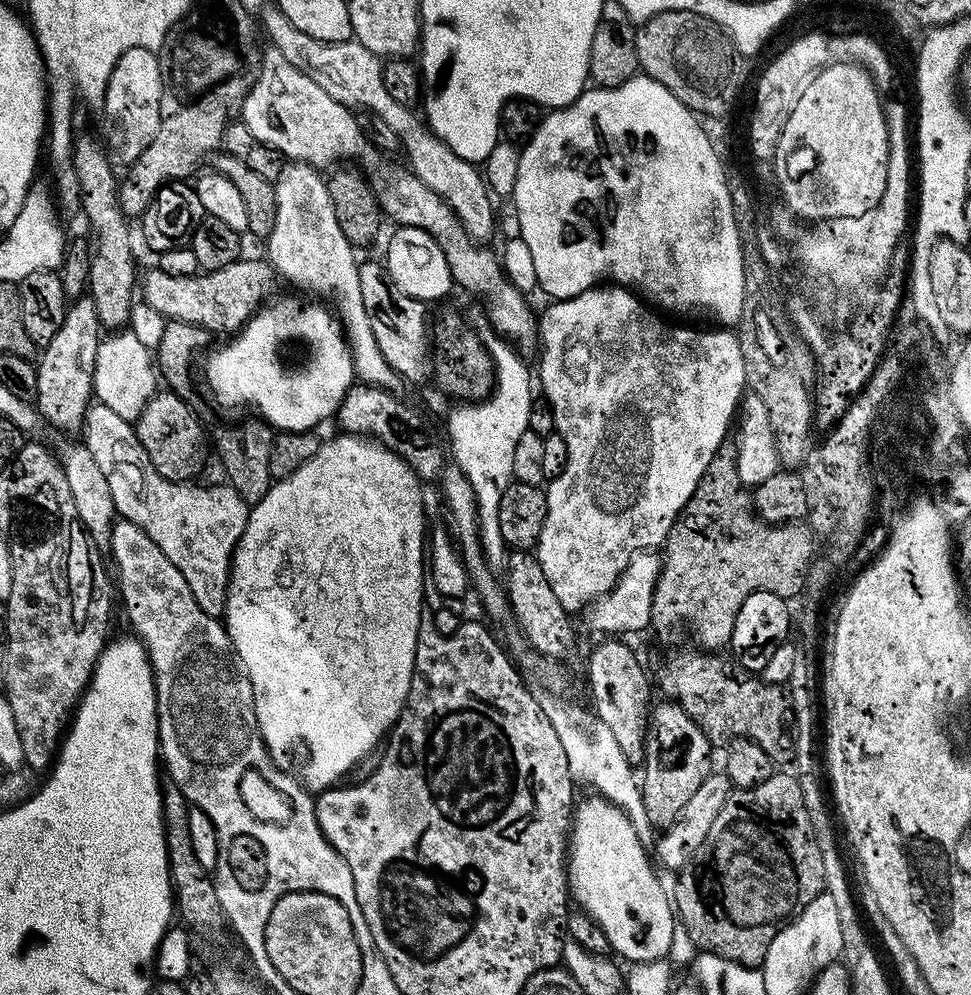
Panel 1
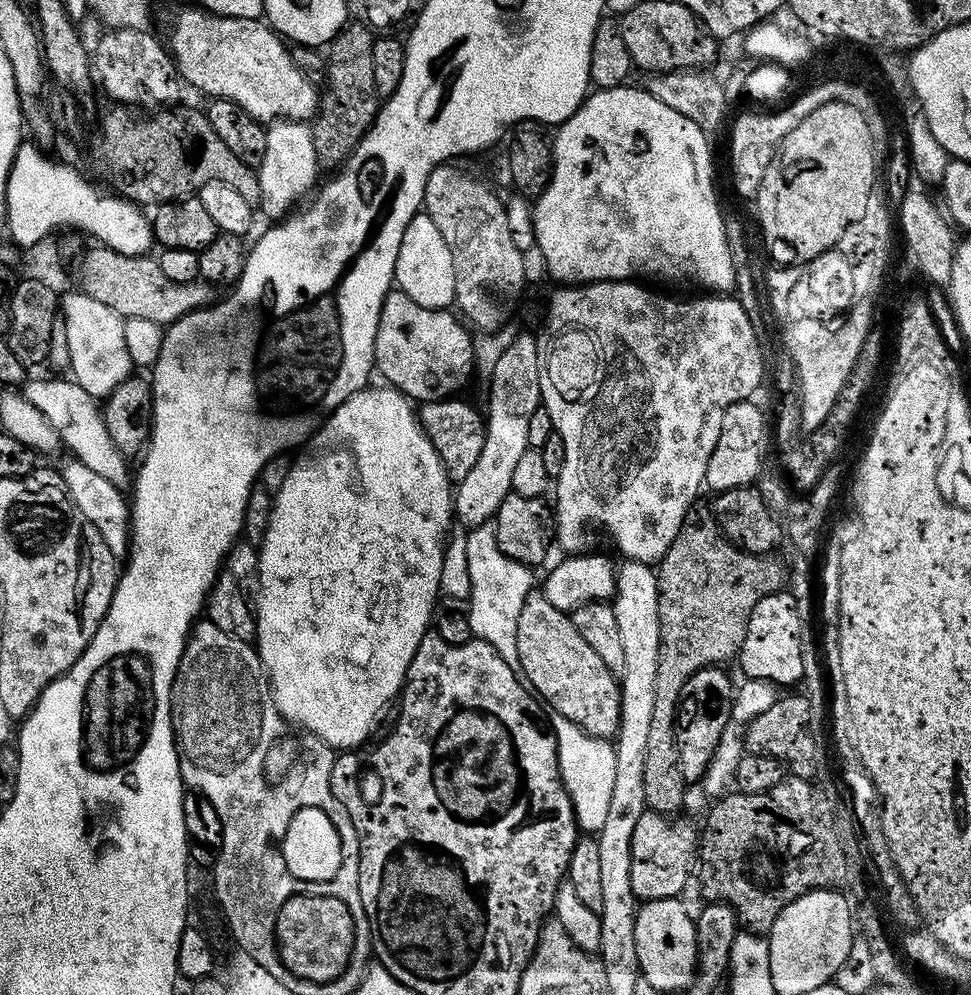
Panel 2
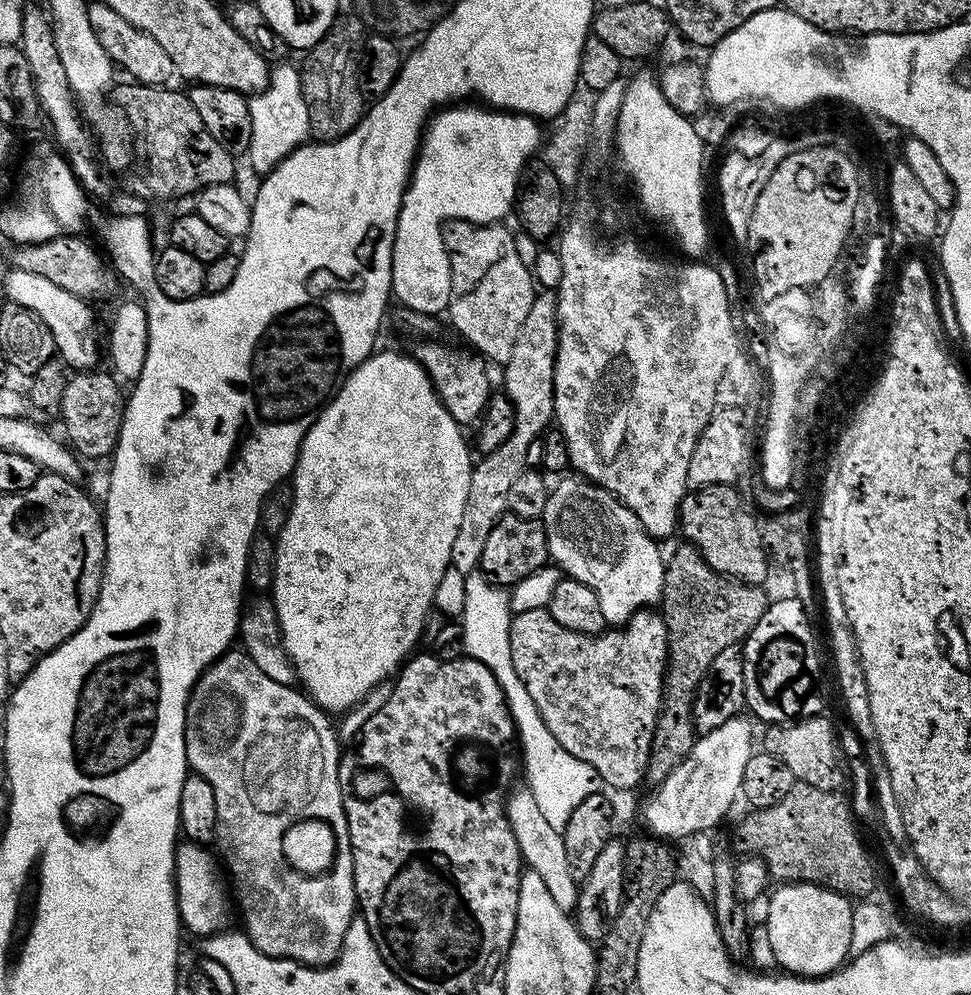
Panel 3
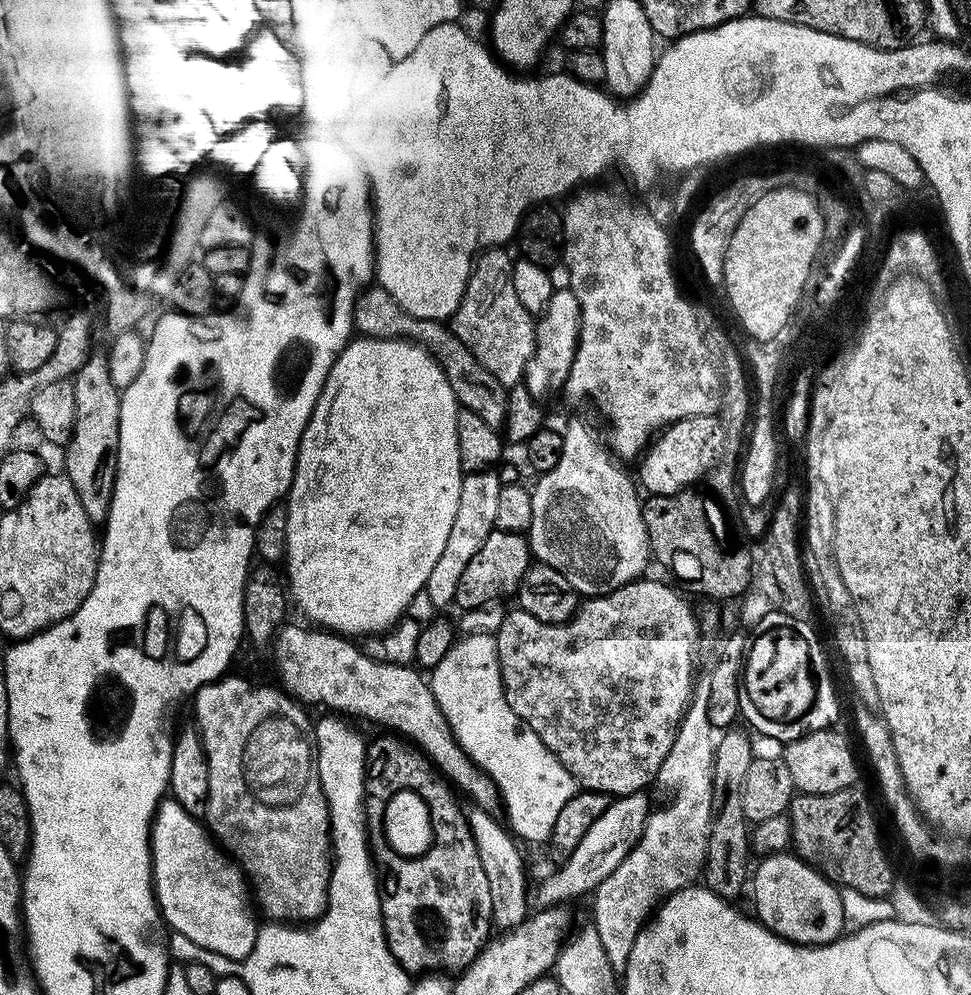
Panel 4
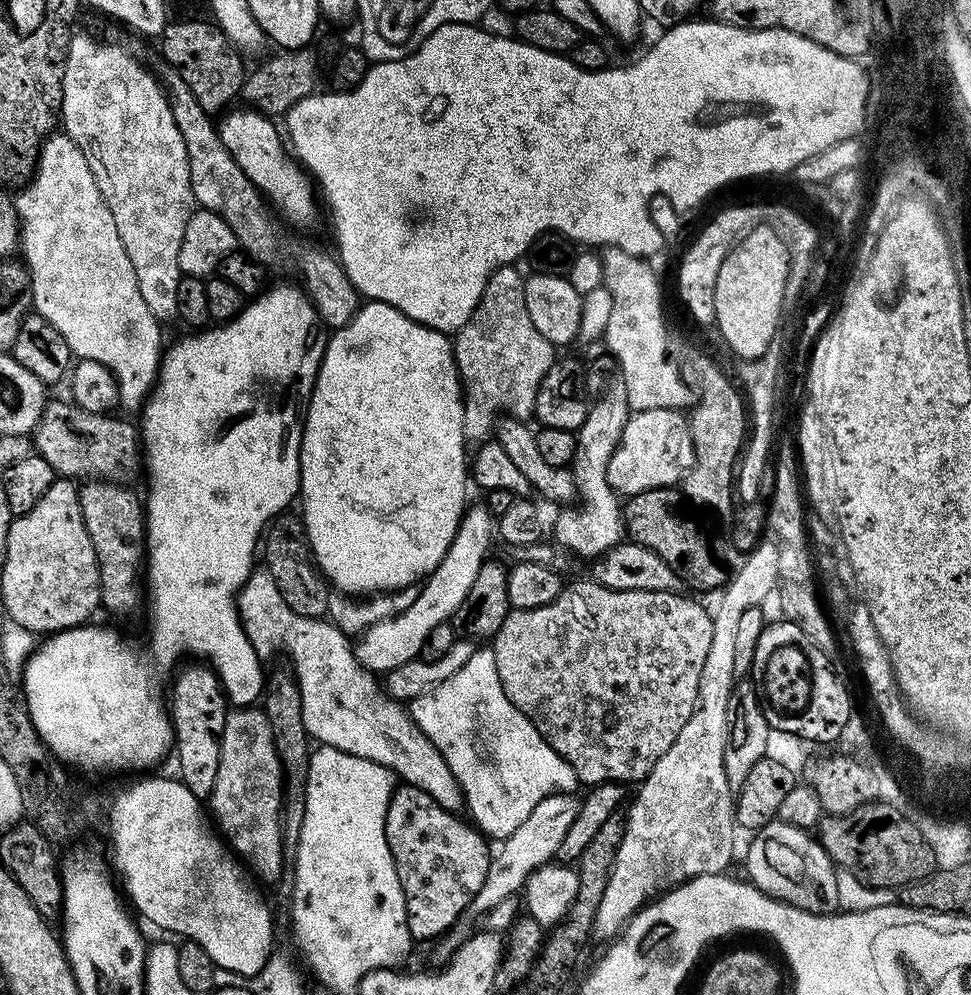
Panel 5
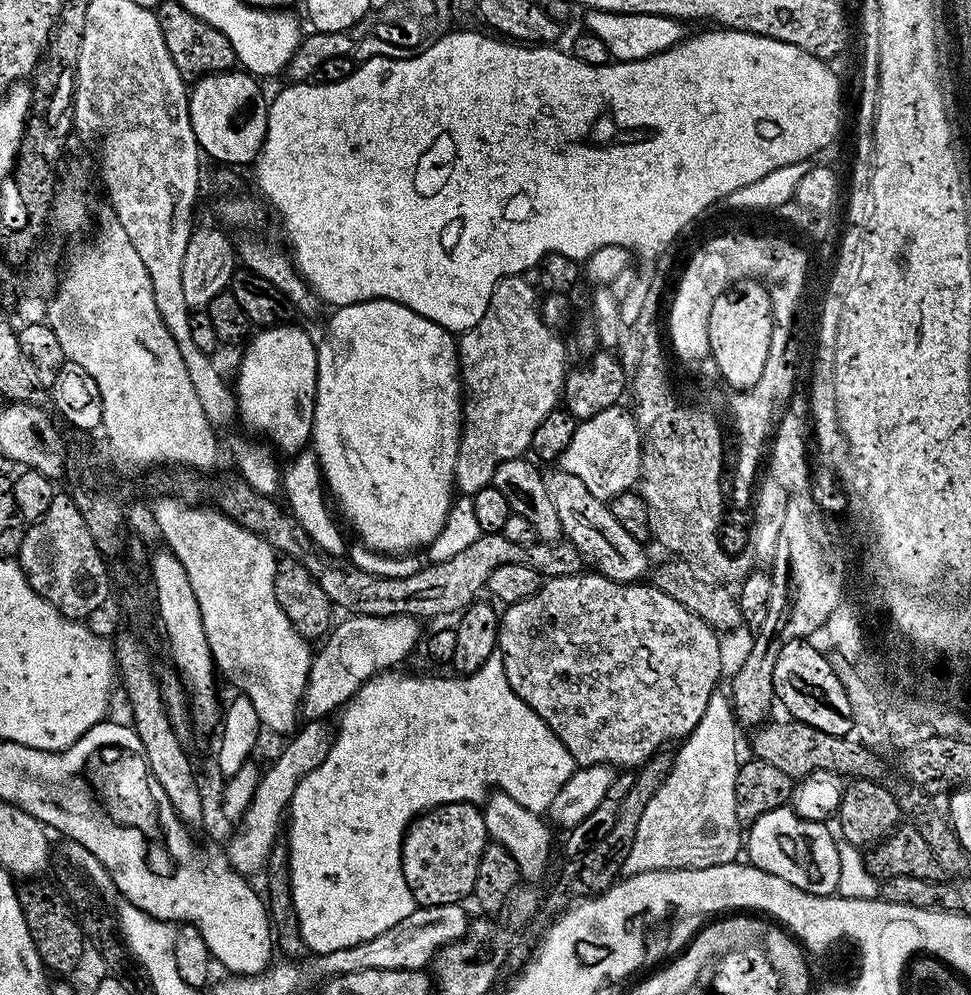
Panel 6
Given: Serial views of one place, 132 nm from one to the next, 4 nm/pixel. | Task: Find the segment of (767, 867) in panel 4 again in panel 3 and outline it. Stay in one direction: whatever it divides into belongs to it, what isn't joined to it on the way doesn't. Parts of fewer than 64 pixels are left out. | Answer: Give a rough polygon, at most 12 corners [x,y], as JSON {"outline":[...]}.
{"outline":[[816,884],[768,900],[785,973],[829,975],[849,959],[853,901]]}

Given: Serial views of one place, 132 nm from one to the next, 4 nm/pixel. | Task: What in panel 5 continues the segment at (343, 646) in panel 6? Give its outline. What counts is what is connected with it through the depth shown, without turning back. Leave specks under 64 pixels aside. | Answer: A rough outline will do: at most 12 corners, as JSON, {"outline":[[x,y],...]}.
{"outline":[[487,504],[461,517],[408,609],[358,636],[361,666],[387,674],[449,623],[489,559]]}

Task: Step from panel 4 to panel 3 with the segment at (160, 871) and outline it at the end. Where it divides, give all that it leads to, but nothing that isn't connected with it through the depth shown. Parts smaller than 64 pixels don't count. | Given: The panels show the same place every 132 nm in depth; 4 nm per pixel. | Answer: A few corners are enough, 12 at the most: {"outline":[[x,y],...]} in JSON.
{"outline":[[205,845],[176,849],[176,905],[196,938],[228,920],[230,888]]}

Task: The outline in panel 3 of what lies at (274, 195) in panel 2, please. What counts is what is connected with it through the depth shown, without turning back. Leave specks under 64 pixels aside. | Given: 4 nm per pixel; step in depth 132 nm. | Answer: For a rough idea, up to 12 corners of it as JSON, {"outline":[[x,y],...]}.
{"outline":[[300,68],[249,99],[246,159],[267,174],[309,139]]}

